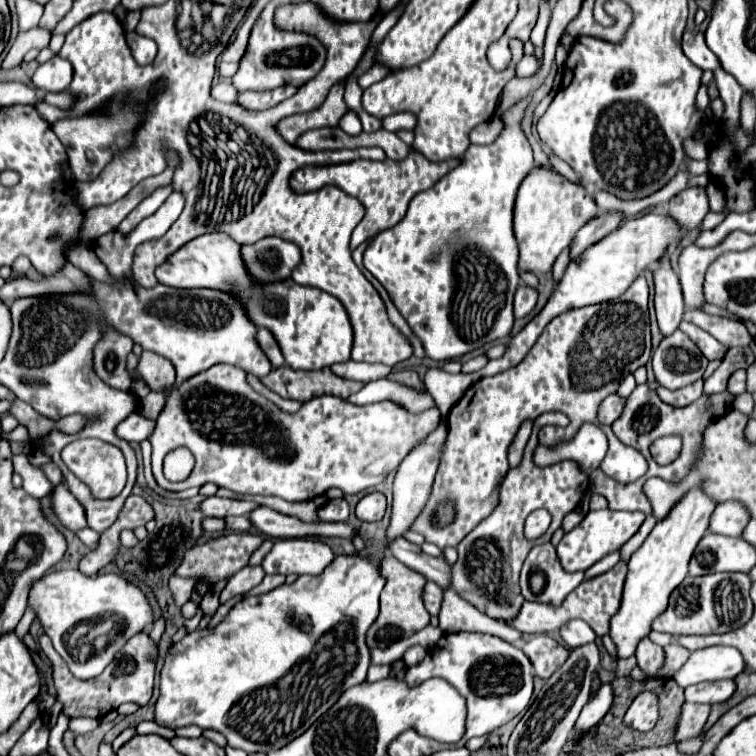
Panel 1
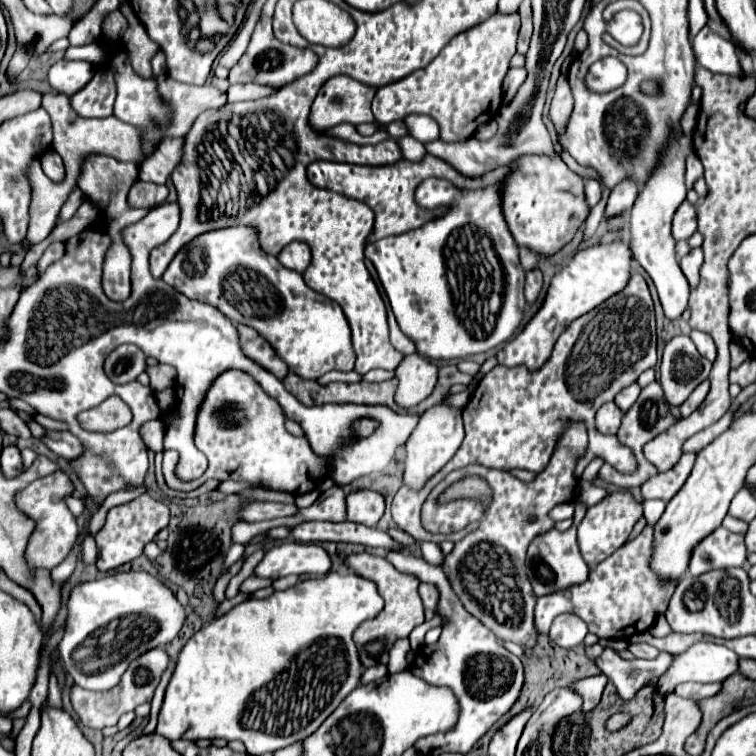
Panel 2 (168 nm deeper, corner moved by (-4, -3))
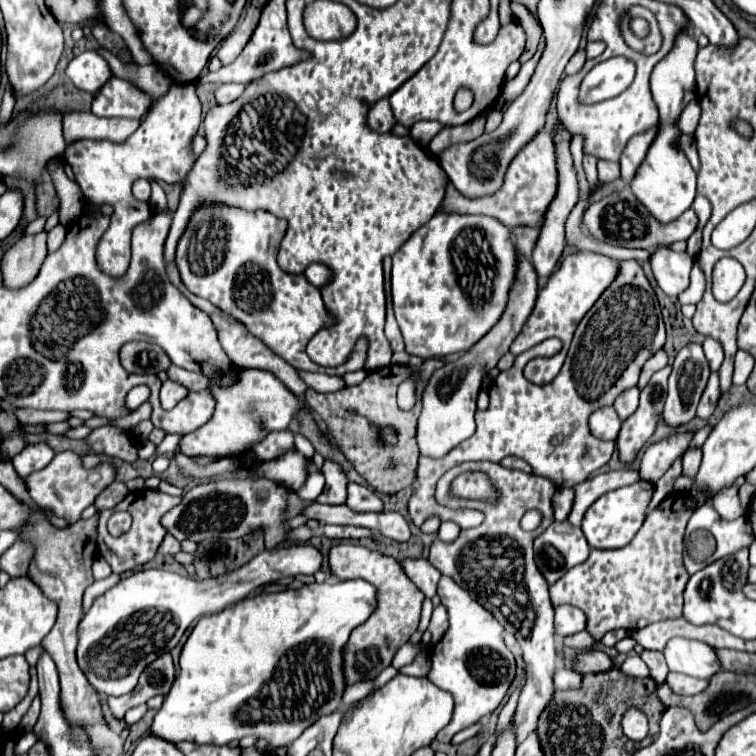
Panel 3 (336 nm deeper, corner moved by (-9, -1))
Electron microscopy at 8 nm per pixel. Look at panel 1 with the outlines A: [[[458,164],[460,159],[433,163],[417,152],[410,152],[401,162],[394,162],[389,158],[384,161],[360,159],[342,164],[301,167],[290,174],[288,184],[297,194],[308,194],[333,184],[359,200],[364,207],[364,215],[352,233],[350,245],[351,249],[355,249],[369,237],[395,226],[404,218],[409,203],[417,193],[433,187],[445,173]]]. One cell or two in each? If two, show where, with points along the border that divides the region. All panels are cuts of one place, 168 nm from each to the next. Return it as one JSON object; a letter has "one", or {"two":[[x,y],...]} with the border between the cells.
{"A":"one"}

